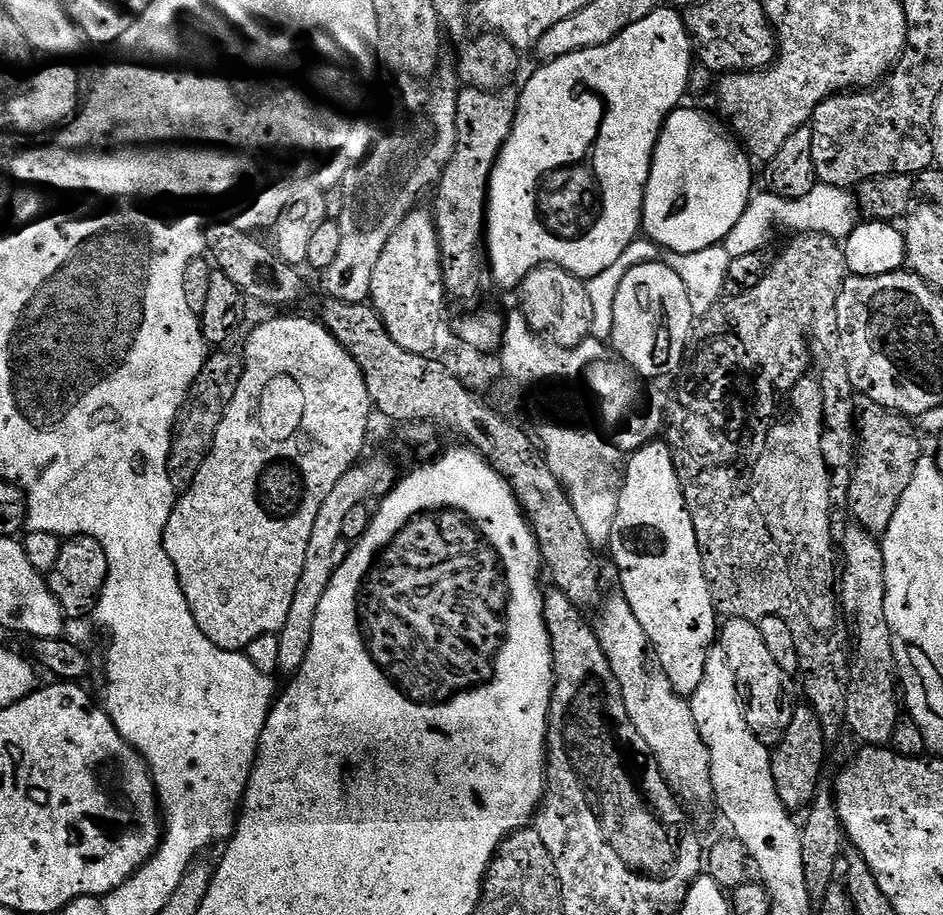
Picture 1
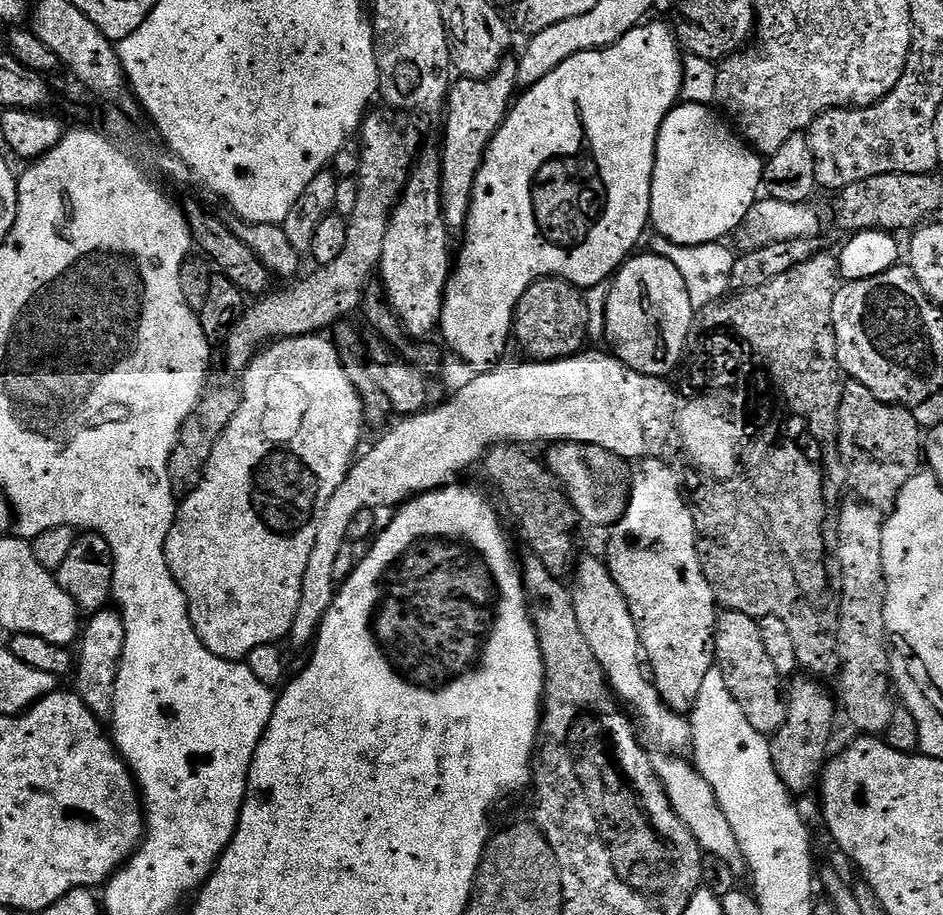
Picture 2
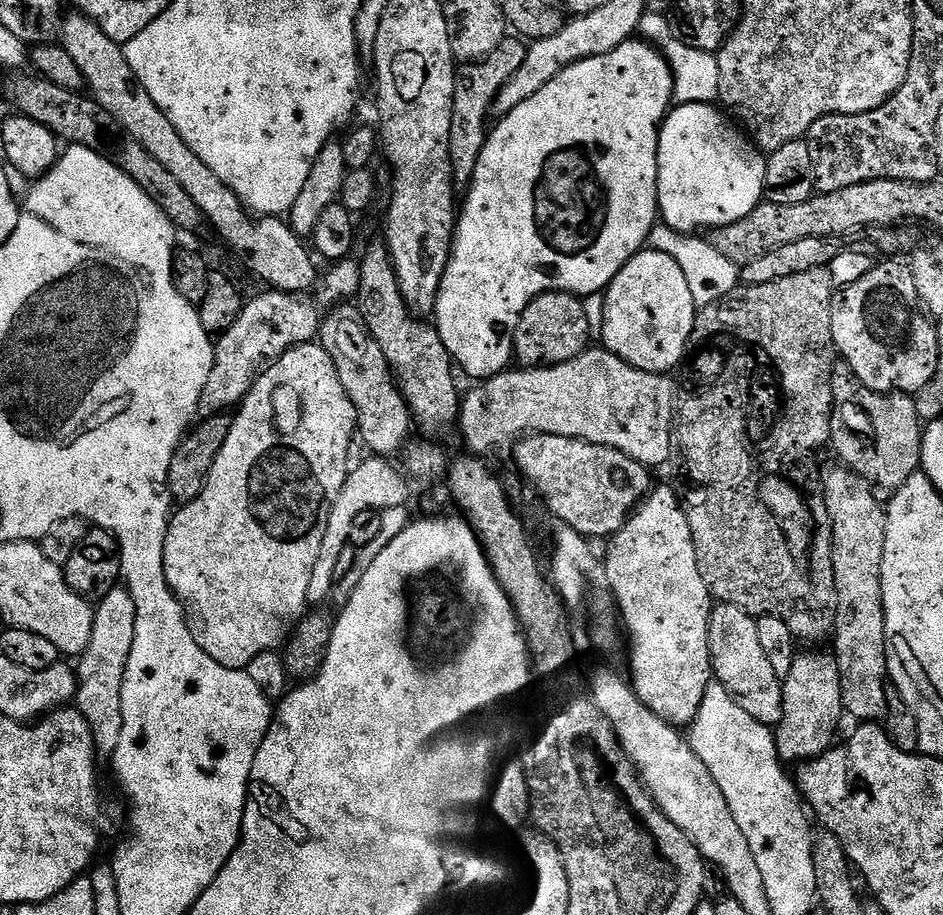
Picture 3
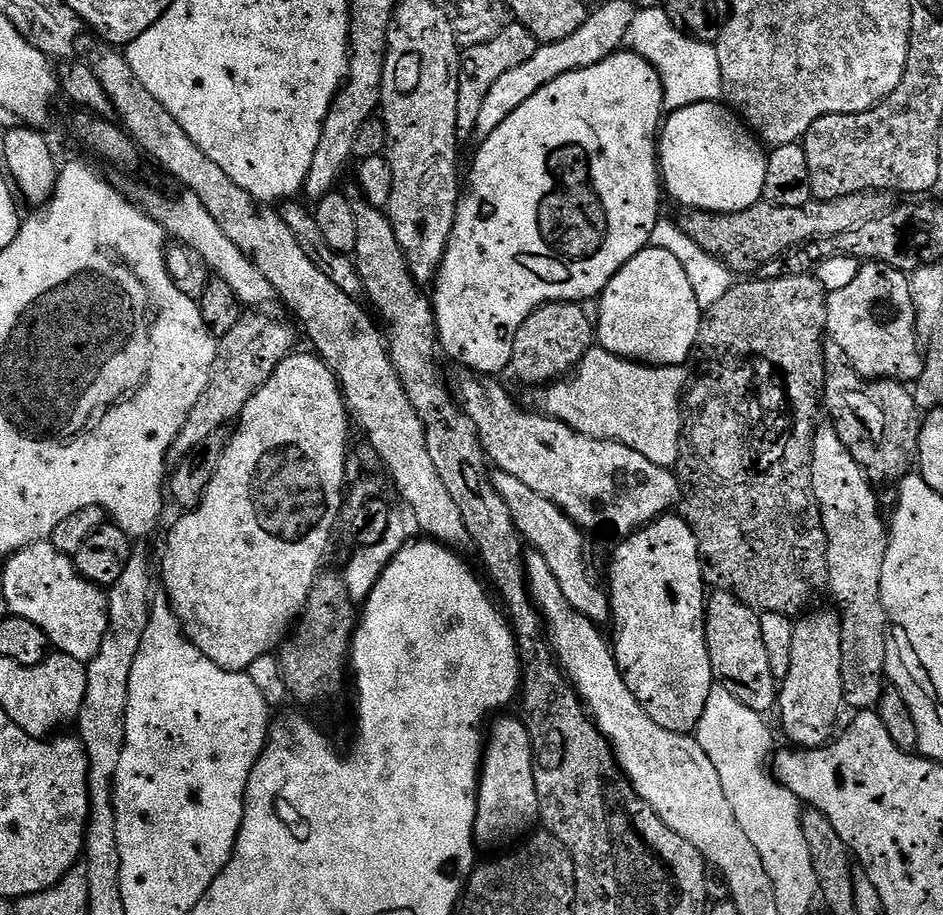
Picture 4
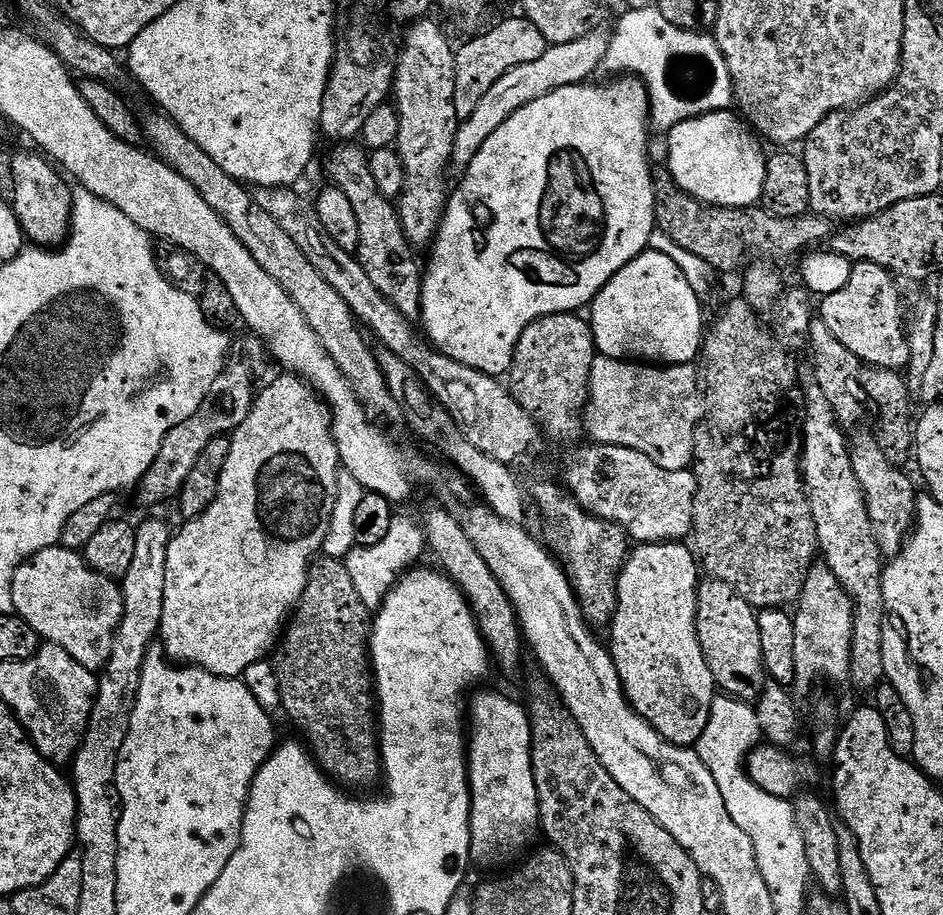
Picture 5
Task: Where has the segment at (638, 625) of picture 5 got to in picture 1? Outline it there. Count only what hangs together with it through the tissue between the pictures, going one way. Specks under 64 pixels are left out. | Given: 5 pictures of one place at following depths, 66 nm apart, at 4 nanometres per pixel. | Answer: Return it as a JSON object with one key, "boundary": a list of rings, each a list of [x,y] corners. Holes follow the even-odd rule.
{"boundary":[[[663,439],[652,440],[627,457],[622,472],[619,512],[610,542],[611,548],[612,560],[620,575],[619,591],[626,602],[630,602],[630,610],[634,610],[634,618],[638,618],[642,630],[646,630],[652,655],[662,666],[666,678],[670,678],[674,690],[680,696],[690,698],[698,686],[702,686],[702,674],[706,674],[706,658],[717,643],[718,615],[709,584],[710,577],[703,573],[702,554],[699,553],[694,522],[680,485],[679,470],[671,447]]]}

